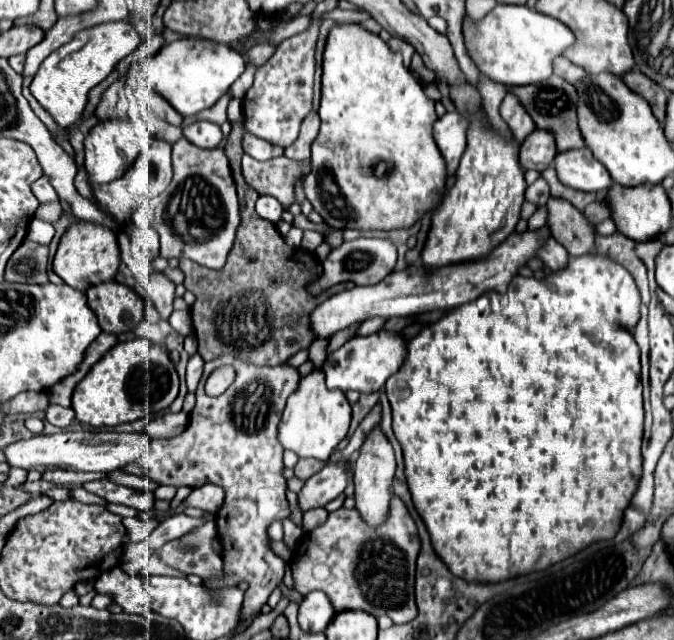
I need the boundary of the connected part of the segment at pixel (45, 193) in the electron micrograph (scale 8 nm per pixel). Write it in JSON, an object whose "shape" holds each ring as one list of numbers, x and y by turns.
{"shape":[[43,175,39,181,35,181,31,189,33,189,33,193,35,193,35,197,37,197,39,201,55,201,55,199,59,199,53,185,49,183,49,178,46,175]]}

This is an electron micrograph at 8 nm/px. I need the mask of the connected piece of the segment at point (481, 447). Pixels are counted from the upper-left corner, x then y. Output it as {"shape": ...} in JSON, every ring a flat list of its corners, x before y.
{"shape":[[587,253,583,257,569,257,567,269,553,273,535,285,531,285,531,279,515,277,511,281,509,295,487,291,477,301,457,307,409,341,405,365,399,373,389,377,385,385,389,403,393,407,393,431,403,449,405,477,413,505,429,531,435,555,445,561,453,575,469,583,495,585,503,583,505,579,543,571,553,563,577,555,581,549,587,549,593,543,615,537,623,521,623,509,629,507,643,473,641,441,645,411,639,379,641,367,637,363,639,347,631,335,633,327,639,323,639,307,641,295,633,277,615,261,601,257,599,253]]}

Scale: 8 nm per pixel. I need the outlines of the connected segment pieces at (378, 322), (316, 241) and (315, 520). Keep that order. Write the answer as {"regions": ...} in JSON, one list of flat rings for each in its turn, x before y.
{"regions":[[[373,317,373,319,367,319,367,321,363,321,361,323,361,327,359,327,359,335,371,335,371,333,375,333,375,331,379,331,383,325,385,325,385,321,387,319,383,319,383,317]],[[305,231,301,247,303,247,303,249,307,249,307,251,315,251,321,243,323,243,323,235,321,235,321,233,315,233,315,231]],[[327,511,325,513,307,513,305,517,303,517,303,531,305,533,309,533,309,531,313,531,315,527,319,527,319,525,323,525,325,521,327,521]]]}

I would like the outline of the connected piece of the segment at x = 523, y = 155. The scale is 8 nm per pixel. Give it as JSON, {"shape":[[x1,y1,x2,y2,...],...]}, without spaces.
{"shape":[[535,129,523,143,519,151,519,161,523,169,535,169,535,171,545,171,549,163,553,163,553,157,557,155,555,149,555,139,551,133,545,133,543,129]]}

